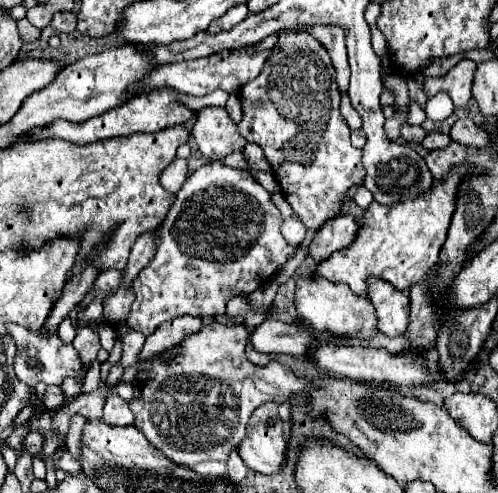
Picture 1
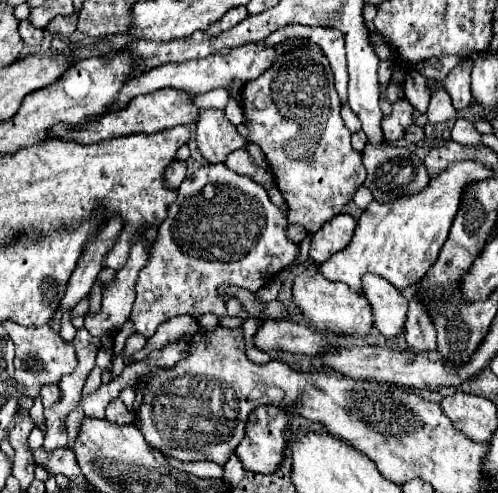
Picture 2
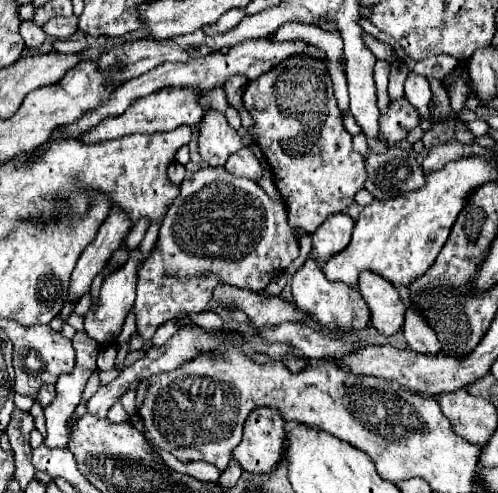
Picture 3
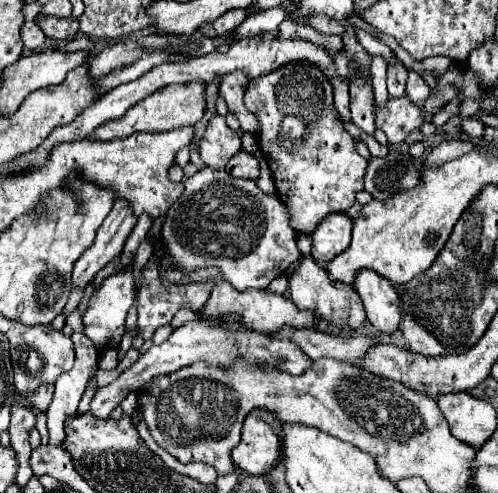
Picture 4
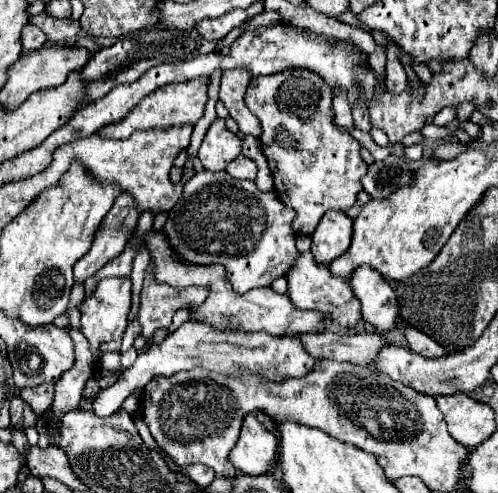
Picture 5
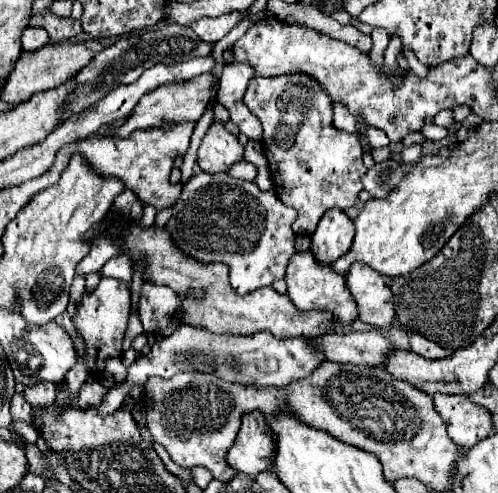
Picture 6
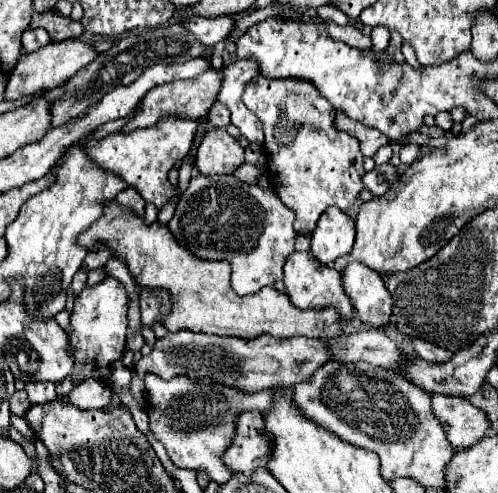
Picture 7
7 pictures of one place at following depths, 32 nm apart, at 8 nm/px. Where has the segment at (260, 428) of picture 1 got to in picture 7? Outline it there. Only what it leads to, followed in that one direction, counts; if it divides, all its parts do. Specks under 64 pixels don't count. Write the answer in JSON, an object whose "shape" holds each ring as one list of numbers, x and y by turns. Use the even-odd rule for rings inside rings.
{"shape":[[250,410,242,412,236,422,236,432,232,438,232,444,224,452,222,460,226,468,232,472,250,474,256,468,264,468,270,456,270,438,264,432,258,432,254,424,262,424,262,412]]}

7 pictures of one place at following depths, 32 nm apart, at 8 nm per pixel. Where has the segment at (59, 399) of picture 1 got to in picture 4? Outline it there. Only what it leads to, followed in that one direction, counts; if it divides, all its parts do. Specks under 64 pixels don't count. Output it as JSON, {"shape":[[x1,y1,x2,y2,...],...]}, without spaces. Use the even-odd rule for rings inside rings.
{"shape":[[42,384,40,388,36,388,36,392,24,392,20,396,26,398,34,410,46,412,52,402,52,394,54,394,54,384]]}

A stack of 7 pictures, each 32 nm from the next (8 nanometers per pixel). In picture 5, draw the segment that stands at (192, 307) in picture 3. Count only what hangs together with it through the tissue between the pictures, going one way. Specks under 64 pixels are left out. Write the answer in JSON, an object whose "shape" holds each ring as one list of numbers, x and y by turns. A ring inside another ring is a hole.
{"shape":[[202,170,184,182,184,192,170,210,164,232,170,238,176,254,188,264,224,264,228,270,228,280,238,294,254,288,270,286,276,278,286,276,290,264,298,256,294,246,292,220,296,214,280,202,276,192,262,192,250,180,236,180,228,172,208,172],[148,268,140,294,140,310,138,310,142,336,150,340,154,330,168,328,172,324,172,316,176,310,186,308,190,304,200,304,204,300,206,300,206,288,176,290,168,284,158,284]]}

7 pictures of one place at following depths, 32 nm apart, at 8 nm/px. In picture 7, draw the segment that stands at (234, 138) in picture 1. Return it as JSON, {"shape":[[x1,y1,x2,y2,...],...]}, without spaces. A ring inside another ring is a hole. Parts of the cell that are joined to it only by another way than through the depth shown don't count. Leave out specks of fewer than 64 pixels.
{"shape":[[212,130,196,152,196,168,202,176,232,174,244,164,244,148,226,130]]}

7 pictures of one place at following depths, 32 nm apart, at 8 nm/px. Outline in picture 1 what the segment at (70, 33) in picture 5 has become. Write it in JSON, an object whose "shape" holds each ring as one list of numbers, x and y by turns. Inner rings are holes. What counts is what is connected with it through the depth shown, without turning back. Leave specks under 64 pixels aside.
{"shape":[[58,12,58,14,54,14,50,26,56,32,64,32,64,34,74,32,76,30,76,14,72,14,72,12]]}

